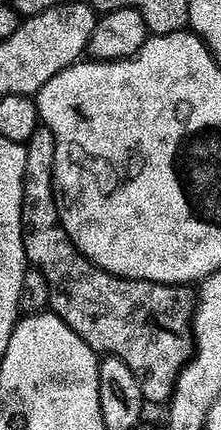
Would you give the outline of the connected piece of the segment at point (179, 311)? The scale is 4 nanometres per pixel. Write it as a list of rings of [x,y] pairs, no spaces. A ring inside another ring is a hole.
[[[40,126],[27,148],[27,184],[23,198],[23,221],[27,236],[27,254],[32,260],[40,259],[42,266],[56,280],[63,282],[63,291],[67,294],[67,307],[71,310],[70,322],[80,335],[86,337],[92,344],[104,347],[104,352],[118,353],[126,357],[132,364],[147,370],[151,378],[149,391],[163,401],[170,400],[179,382],[179,375],[191,362],[197,348],[195,345],[195,313],[197,310],[197,295],[190,286],[172,285],[170,283],[145,283],[141,279],[125,279],[112,275],[98,263],[91,262],[79,250],[74,238],[51,239],[55,235],[55,226],[61,223],[61,203],[57,198],[57,180],[55,178],[55,158],[59,141],[47,126]]]

